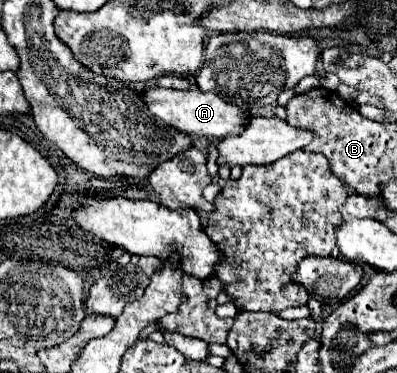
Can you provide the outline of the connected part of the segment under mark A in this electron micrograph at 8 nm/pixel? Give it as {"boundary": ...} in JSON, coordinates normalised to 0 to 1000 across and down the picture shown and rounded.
{"boundary":[[[380,233],[370,255],[360,255],[360,271],[370,276],[375,298],[421,324],[426,335],[441,335],[441,346],[476,357],[481,367],[521,367],[521,373],[562,373],[582,362],[612,357],[612,346],[627,330],[627,303],[617,303],[607,287],[582,282],[562,271],[537,244],[506,244],[506,239],[476,239],[476,244],[436,244],[436,239],[401,239]]]}

